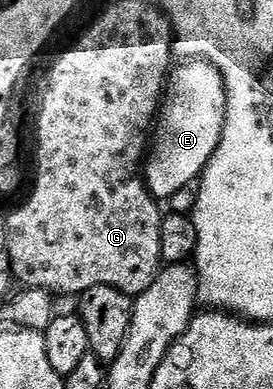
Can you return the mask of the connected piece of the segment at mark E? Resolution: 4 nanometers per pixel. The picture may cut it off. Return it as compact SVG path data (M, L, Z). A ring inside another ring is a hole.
M202 58L184 60L169 73L164 87L164 97L154 123L154 133L151 135L142 167L144 183L147 184L153 198L157 200L172 198L179 190L186 189L191 182L193 185L204 173L206 164L211 162L214 152L222 140L222 132L226 124L227 103L224 78L220 74L220 69L212 62L205 62Z

